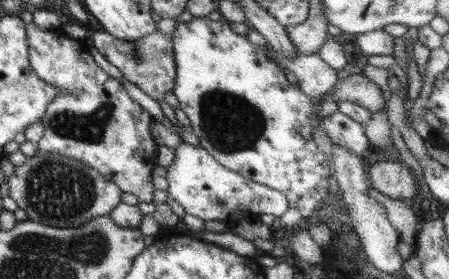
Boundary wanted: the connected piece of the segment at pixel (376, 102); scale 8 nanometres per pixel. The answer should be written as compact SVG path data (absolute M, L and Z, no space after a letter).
M351 74L342 80L339 78L336 86L329 92L333 97L329 101L352 101L371 113L380 111L384 107L383 90L377 83L369 80L365 74Z

